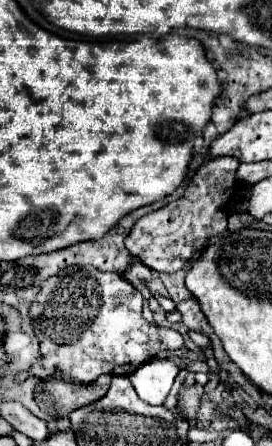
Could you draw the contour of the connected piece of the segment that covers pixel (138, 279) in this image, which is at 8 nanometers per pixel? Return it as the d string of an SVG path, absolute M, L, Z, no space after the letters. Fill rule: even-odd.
M134 259L134 261L128 265L128 269L126 269L126 273L124 273L122 277L124 277L126 281L130 281L132 285L140 285L140 283L150 281L152 271L150 271L146 265L142 265L138 259Z

